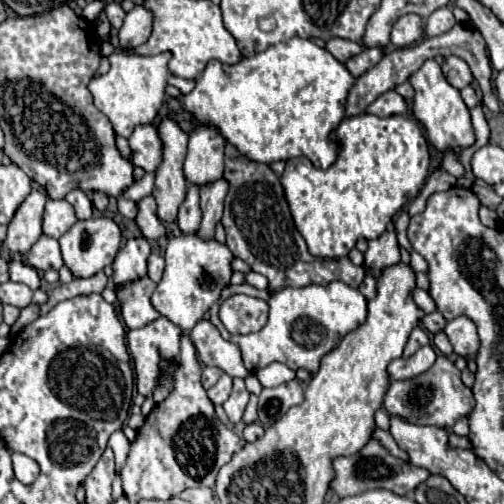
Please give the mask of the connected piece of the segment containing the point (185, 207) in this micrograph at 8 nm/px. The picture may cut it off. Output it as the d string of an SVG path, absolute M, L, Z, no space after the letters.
M188 187L188 195L186 195L186 201L182 203L180 211L178 211L178 229L182 233L196 233L198 227L200 227L200 205L198 205L198 187Z

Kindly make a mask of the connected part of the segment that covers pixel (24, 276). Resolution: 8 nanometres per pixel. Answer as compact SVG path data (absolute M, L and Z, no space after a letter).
M10 261L10 279L12 281L20 281L26 283L32 291L36 291L40 287L40 275L36 269L32 269L30 265L26 265L24 261Z

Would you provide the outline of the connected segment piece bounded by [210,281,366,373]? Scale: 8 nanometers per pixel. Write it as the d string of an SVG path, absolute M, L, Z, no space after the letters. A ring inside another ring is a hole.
M334 281L326 287L322 285L308 285L308 287L300 287L300 289L284 289L278 293L272 293L268 299L270 305L270 317L268 323L258 331L258 333L250 333L250 335L230 335L222 321L218 319L218 307L220 307L220 299L218 303L214 303L212 307L212 323L220 329L222 337L226 341L234 341L240 347L242 353L242 361L244 367L248 371L260 371L262 367L280 361L286 363L290 369L306 369L310 373L316 373L320 367L320 359L332 351L342 339L344 335L348 335L350 331L354 331L358 325L362 325L366 321L366 299L364 295L342 283L342 281ZM318 327L326 329L324 335L318 335Z

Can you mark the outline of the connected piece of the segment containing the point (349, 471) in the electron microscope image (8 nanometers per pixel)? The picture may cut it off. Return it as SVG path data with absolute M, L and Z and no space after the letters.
M370 439L366 443L366 447L362 447L356 455L350 457L336 457L334 459L334 481L332 481L332 489L340 495L340 497L348 497L348 495L358 495L364 493L368 489L388 489L396 495L412 495L414 489L426 481L430 477L430 473L422 467L416 467L404 459L392 457L378 441Z

